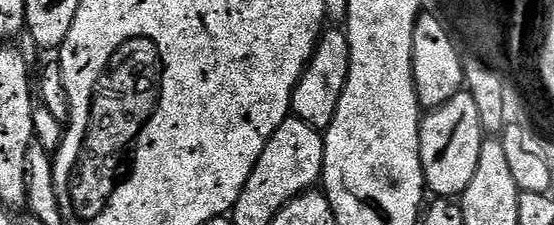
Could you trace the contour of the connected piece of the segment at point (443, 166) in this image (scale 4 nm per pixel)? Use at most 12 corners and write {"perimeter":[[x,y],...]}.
{"perimeter":[[468,90],[421,122],[426,189],[460,198],[486,138]]}

